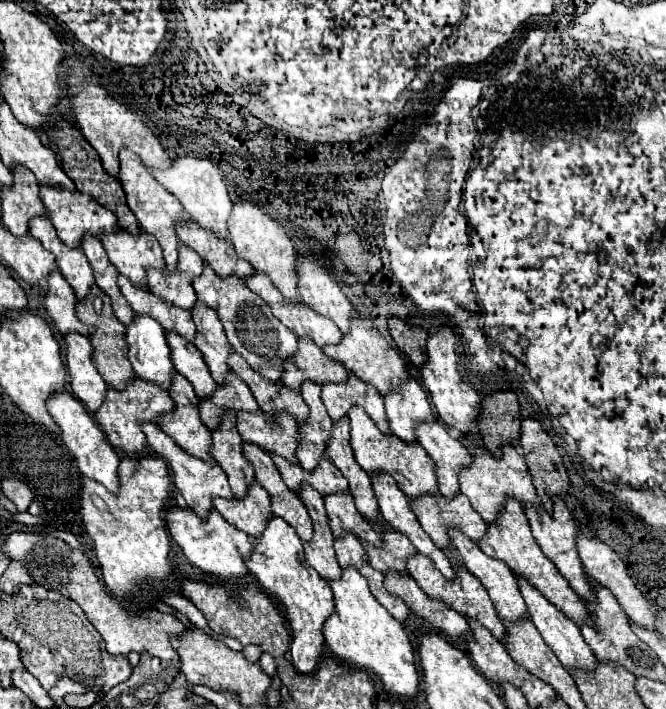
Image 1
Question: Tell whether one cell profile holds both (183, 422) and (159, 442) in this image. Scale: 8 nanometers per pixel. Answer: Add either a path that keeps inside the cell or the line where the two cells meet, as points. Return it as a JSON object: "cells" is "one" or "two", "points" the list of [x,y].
{"cells":"two","points":[[159,427],[180,448],[188,452],[189,455],[195,456],[201,461],[204,460],[204,462],[216,463]]}

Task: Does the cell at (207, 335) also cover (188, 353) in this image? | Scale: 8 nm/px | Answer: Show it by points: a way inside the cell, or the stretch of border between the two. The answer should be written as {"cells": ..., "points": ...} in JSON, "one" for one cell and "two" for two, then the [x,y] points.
{"cells":"two","points":[[195,343],[196,348],[198,348],[198,350],[204,355],[204,360],[208,365],[212,378],[216,381],[216,384],[219,385]]}

